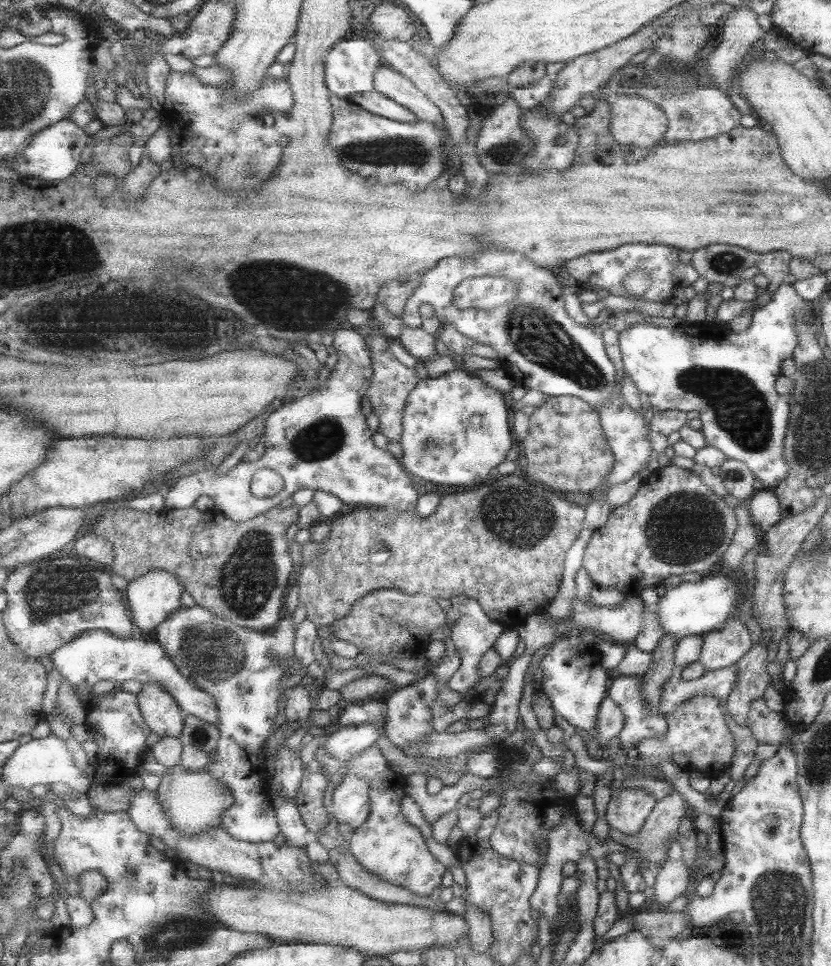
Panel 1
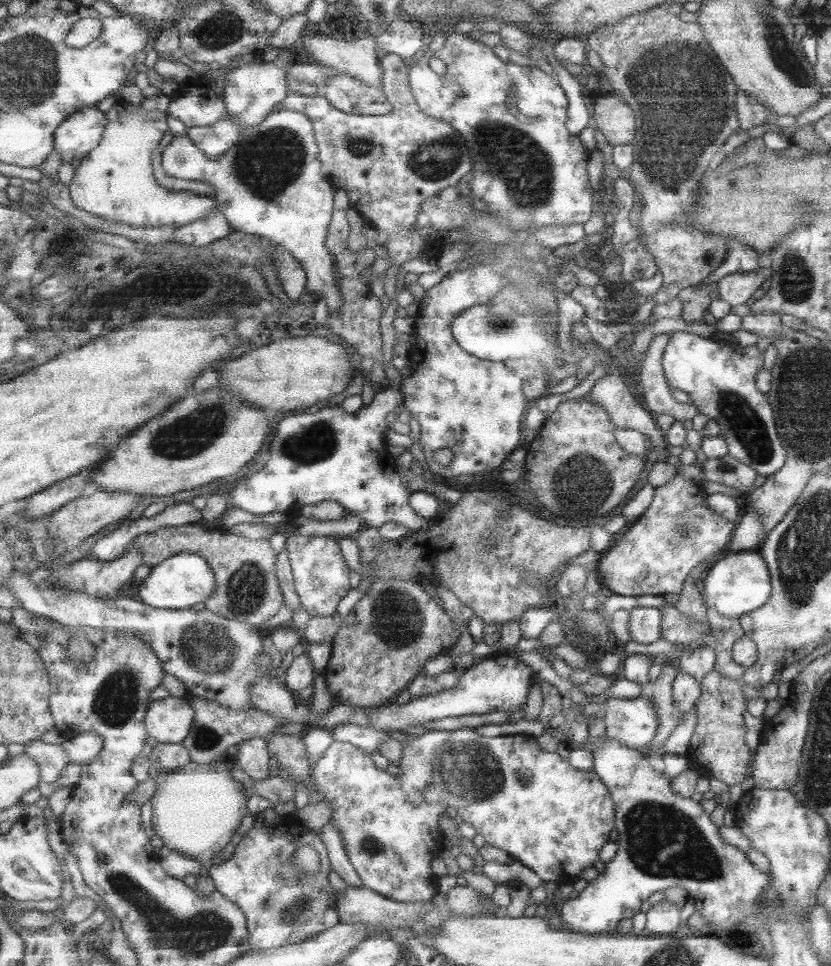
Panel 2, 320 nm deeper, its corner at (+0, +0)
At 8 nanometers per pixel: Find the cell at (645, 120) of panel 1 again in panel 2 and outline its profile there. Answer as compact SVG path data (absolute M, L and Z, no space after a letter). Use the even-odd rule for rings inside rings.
M600 95L593 109L594 127L606 137L608 144L632 144L636 138L636 111L621 96Z

